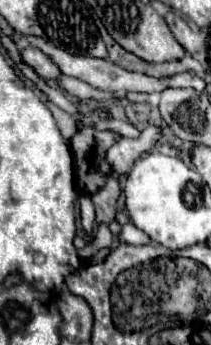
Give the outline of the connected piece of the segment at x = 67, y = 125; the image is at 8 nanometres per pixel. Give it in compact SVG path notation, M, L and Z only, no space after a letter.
M51 107L51 111L53 111L53 117L55 117L55 121L57 121L57 125L59 125L59 129L61 129L61 135L65 137L65 139L71 139L73 137L73 133L75 133L75 123L73 123L73 117L71 115L67 115L63 109L59 109L59 107Z

